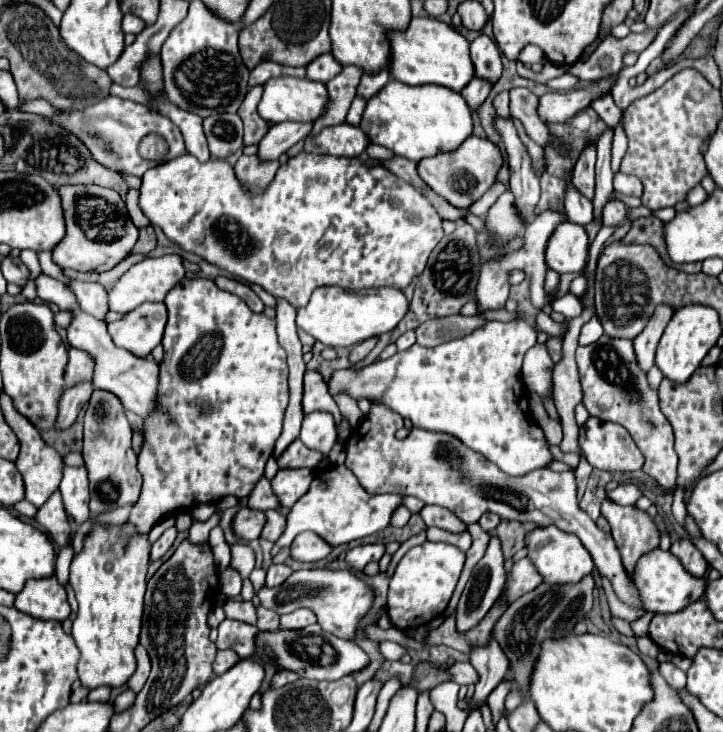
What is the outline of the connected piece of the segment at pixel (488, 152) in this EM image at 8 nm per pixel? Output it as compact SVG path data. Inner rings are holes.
M471 136L467 138L467 142L463 142L463 146L459 146L459 150L423 158L423 162L417 164L417 170L423 182L431 186L431 190L435 190L455 208L467 210L475 200L479 200L493 186L501 164L503 164L503 152L493 142L489 142L487 138Z

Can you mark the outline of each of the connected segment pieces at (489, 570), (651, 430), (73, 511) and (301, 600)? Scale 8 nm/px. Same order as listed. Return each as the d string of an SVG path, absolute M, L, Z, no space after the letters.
M491 538L485 556L477 562L459 598L455 612L457 632L467 632L487 614L505 586L505 568L499 538Z
M601 336L599 342L577 348L577 368L583 386L583 404L591 416L623 424L637 448L645 456L643 472L655 478L663 488L673 488L677 478L677 454L673 450L673 430L659 408L657 390L649 386L647 374L635 364L633 340Z
M65 466L59 492L67 516L71 516L77 524L87 522L89 520L89 480L87 480L85 466L81 468Z
M297 570L293 572L281 586L263 588L259 592L259 600L265 608L277 614L289 614L297 608L311 608L317 616L317 624L343 640L355 640L359 622L371 610L373 604L373 588L367 586L363 578L353 574L351 570Z

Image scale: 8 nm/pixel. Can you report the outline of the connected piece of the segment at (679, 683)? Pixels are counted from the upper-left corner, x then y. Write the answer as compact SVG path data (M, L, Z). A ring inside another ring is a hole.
M663 662L663 664L659 666L659 670L661 670L663 678L667 680L667 684L669 684L673 690L681 690L681 688L685 686L685 672L683 672L683 670L675 668L675 666L669 664L669 662Z

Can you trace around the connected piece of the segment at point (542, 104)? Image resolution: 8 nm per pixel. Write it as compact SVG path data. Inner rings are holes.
M607 76L587 88L569 90L569 92L547 92L539 98L539 116L547 124L565 122L571 116L575 116L579 110L591 106L591 102L595 102L597 98L611 94L611 88L615 82L617 82L617 76Z

